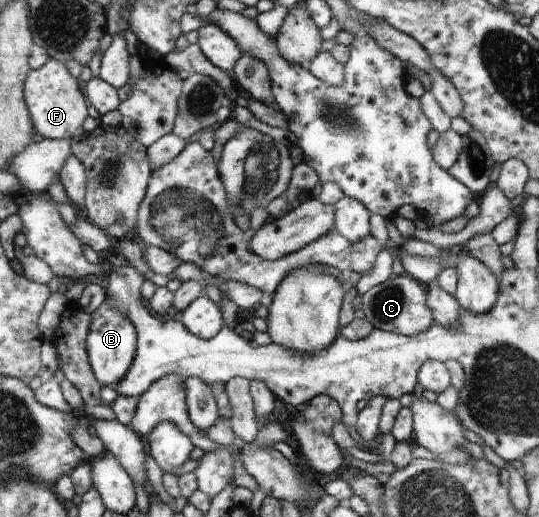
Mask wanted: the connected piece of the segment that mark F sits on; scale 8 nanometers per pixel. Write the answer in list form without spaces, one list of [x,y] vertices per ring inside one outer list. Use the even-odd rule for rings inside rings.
[[[50,58],[40,69],[32,70],[26,82],[26,101],[36,130],[41,138],[51,140],[73,139],[81,133],[87,118],[87,105],[79,91],[77,79],[67,75],[63,62]]]

